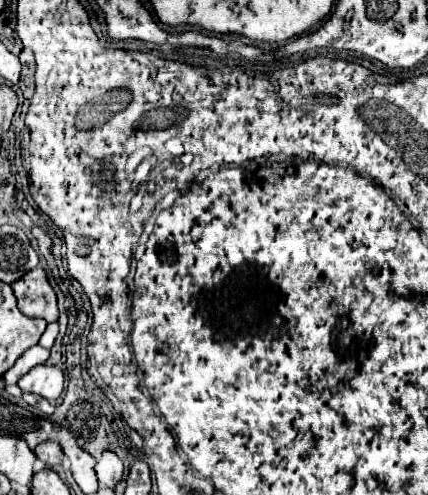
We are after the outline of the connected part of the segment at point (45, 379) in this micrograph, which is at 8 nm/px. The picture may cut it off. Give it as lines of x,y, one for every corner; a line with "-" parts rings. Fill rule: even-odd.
36,365
18,381
18,387
22,391
30,391
48,401
54,401
64,389
64,373
56,365

